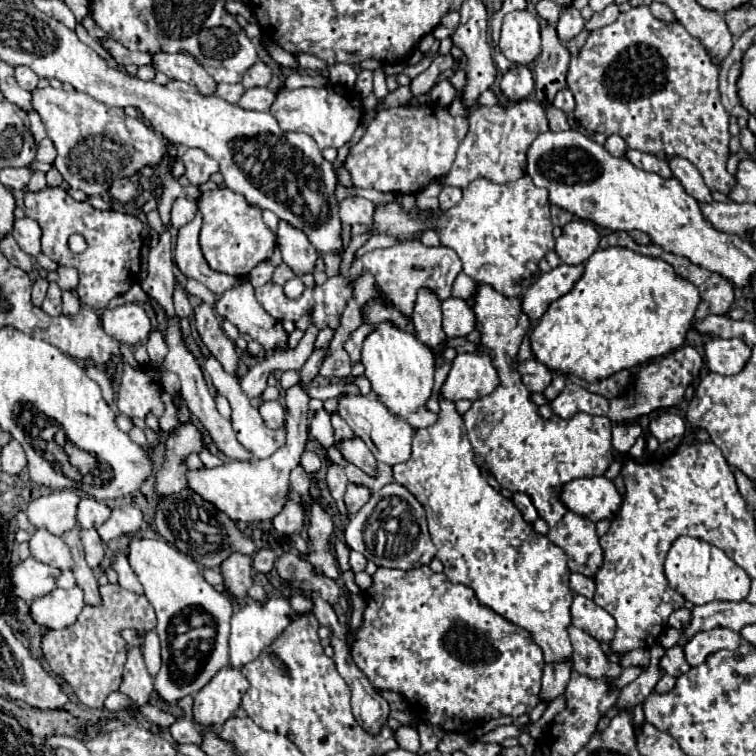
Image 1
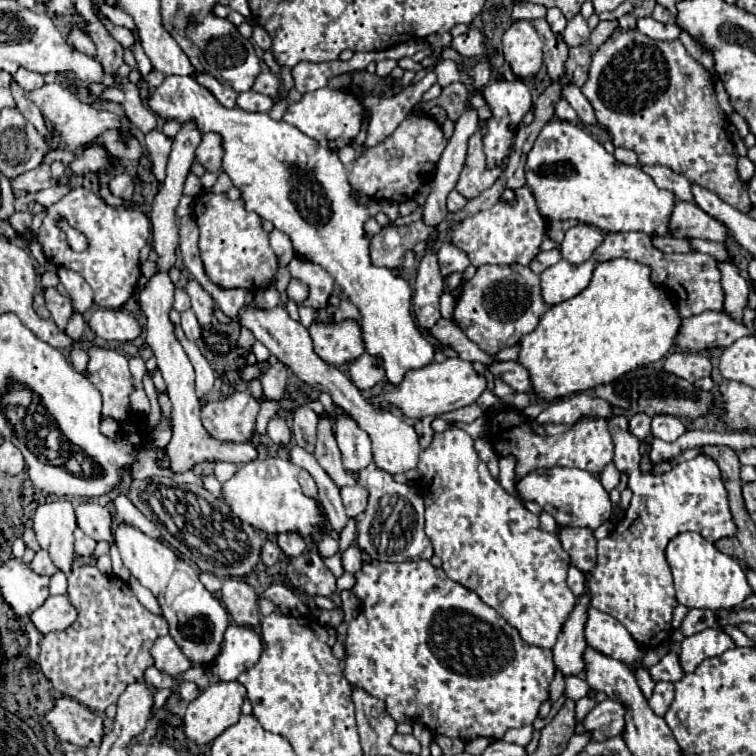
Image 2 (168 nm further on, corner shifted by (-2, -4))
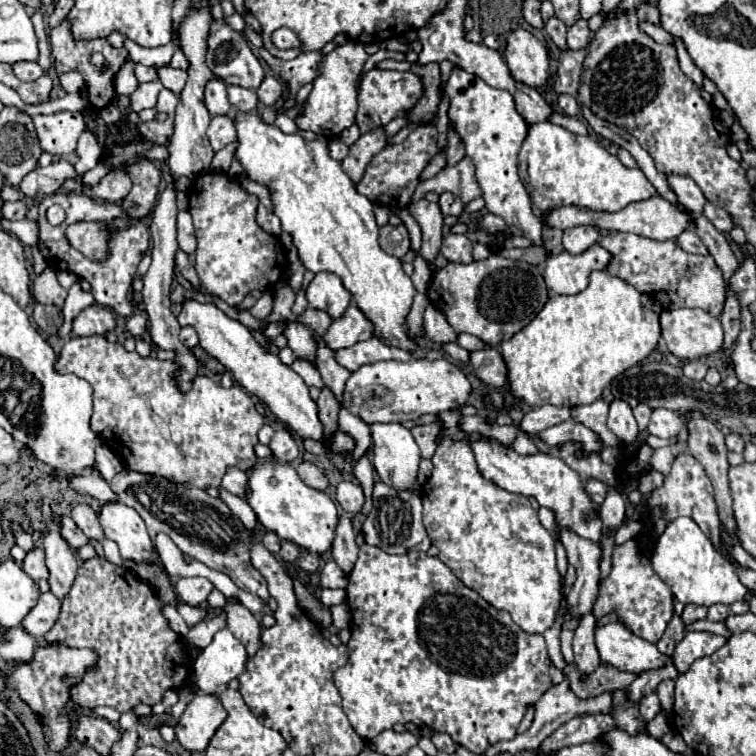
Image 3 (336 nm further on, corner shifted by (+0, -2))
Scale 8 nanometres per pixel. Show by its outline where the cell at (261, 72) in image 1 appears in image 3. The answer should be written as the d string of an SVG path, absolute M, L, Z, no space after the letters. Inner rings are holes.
M265 75L263 83L257 89L257 95L263 101L263 105L273 105L283 95L283 83L273 75Z

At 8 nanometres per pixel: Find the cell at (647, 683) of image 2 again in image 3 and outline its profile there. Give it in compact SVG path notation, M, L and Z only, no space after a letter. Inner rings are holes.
M651 693L651 695L647 695L647 697L643 697L641 701L639 701L639 711L643 713L643 717L647 719L647 721L651 721L659 711L661 711L661 705L659 705L659 697L655 695L655 693Z

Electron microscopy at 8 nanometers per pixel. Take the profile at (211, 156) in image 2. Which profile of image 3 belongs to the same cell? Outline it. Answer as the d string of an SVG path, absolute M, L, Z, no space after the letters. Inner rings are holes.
M217 115L211 119L209 129L207 129L207 137L211 141L213 151L223 149L225 145L235 141L235 125L231 125L231 117L227 115Z

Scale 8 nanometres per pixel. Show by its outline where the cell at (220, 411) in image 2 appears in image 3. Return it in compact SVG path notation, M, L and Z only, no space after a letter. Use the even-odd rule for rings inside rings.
M99 335L71 337L61 349L55 369L59 373L73 373L91 383L95 401L91 429L107 445L111 445L111 449L115 449L125 465L133 471L167 477L175 483L187 481L195 487L205 489L207 485L219 487L227 467L235 465L247 471L257 461L253 447L257 445L257 431L263 427L263 417L257 413L251 395L241 385L225 389L213 383L209 377L197 375L191 391L179 393L173 379L173 371L177 369L173 361L139 357L139 353L129 353L123 345L109 343L105 337Z

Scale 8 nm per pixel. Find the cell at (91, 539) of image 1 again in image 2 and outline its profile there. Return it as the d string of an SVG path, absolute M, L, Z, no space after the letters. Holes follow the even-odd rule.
M75 529L75 553L81 557L91 557L95 549L95 539L89 539L81 529Z

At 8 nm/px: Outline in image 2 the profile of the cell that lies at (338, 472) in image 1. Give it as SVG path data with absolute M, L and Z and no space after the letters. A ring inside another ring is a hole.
M323 411L319 415L319 425L317 425L317 447L315 447L315 459L317 463L327 471L327 475L337 483L337 487L343 485L355 485L355 477L343 469L341 465L341 451L335 441L333 433L333 419Z

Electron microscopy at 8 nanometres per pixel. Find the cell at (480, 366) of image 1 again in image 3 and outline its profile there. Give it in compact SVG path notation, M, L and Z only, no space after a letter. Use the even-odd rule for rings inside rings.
M411 359L407 363L403 361L381 361L375 365L363 365L351 377L347 379L345 393L343 393L343 405L357 417L361 417L365 423L403 423L403 421L415 421L425 413L443 413L451 409L459 409L467 403L471 395L471 383L465 377L465 373L449 363L447 359L427 361L427 359Z

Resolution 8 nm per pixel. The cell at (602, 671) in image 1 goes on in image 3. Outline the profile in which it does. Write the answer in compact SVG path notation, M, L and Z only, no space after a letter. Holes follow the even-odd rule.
M615 689L615 691L611 691L611 697L613 697L611 715L613 715L617 727L629 735L647 733L647 721L639 713L639 707L627 697L627 693L623 689Z

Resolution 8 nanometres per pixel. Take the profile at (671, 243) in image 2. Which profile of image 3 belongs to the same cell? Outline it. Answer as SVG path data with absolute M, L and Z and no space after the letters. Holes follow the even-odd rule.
M693 227L687 229L687 233L681 233L681 235L677 237L677 245L679 245L683 251L687 251L687 253L707 255L707 249L705 249L705 245L701 243L701 239L699 239L699 235L695 233Z

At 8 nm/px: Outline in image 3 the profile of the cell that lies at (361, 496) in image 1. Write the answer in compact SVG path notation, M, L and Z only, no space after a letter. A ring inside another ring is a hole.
M341 481L337 485L335 499L339 501L339 505L343 507L345 513L353 513L353 515L357 515L361 511L363 503L365 503L361 485L359 483L351 483L351 481Z

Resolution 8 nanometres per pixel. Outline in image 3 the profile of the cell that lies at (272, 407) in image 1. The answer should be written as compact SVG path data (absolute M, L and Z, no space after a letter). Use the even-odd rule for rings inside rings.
M287 429L275 431L269 447L271 447L273 457L275 457L277 461L291 463L291 461L297 457L297 443L295 443L295 439L291 437L291 433L289 433Z

